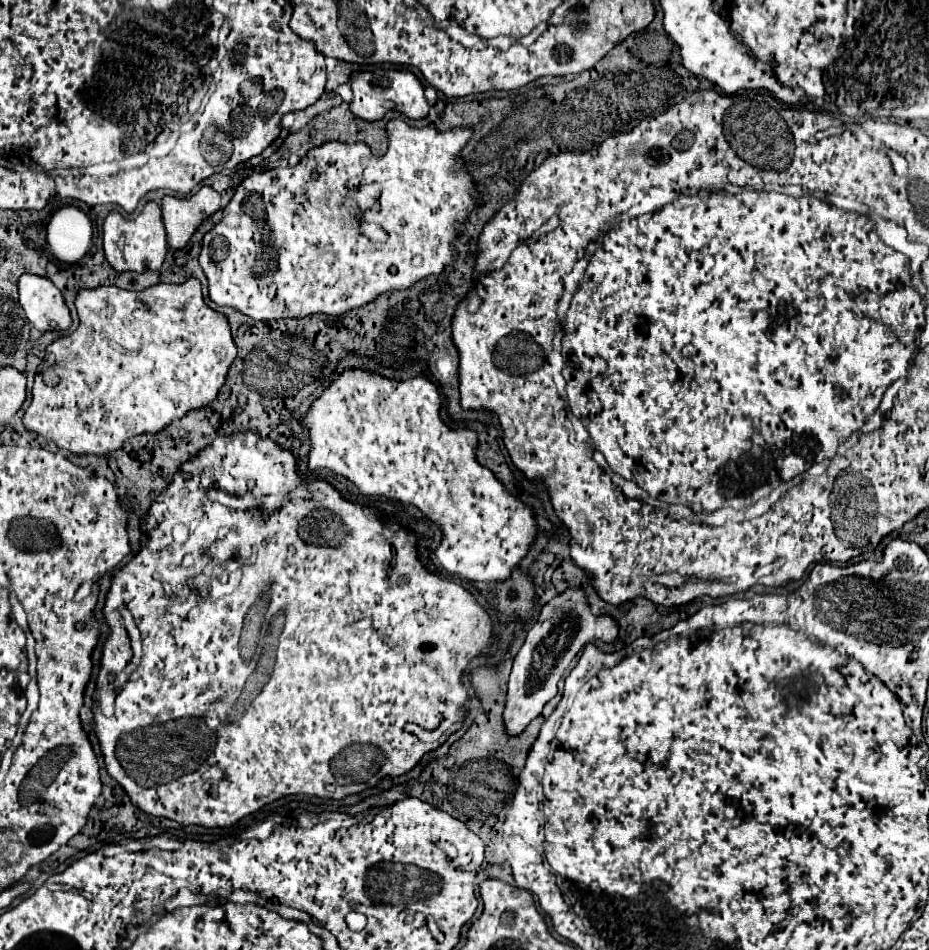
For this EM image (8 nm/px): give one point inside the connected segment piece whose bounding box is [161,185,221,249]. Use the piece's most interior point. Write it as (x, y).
(182, 215)

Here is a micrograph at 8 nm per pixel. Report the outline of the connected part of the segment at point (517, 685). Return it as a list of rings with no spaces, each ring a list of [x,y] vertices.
[[[567,587],[541,607],[541,613],[527,633],[527,639],[517,653],[507,683],[505,727],[509,735],[519,735],[531,719],[535,719],[545,703],[555,697],[557,683],[563,677],[575,655],[591,641],[615,641],[619,635],[619,623],[611,615],[593,615],[583,587]]]

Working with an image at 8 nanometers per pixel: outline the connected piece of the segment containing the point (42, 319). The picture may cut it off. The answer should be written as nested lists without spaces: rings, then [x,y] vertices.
[[[25,273],[19,279],[19,305],[27,319],[39,329],[69,329],[71,315],[61,291],[47,277]]]

